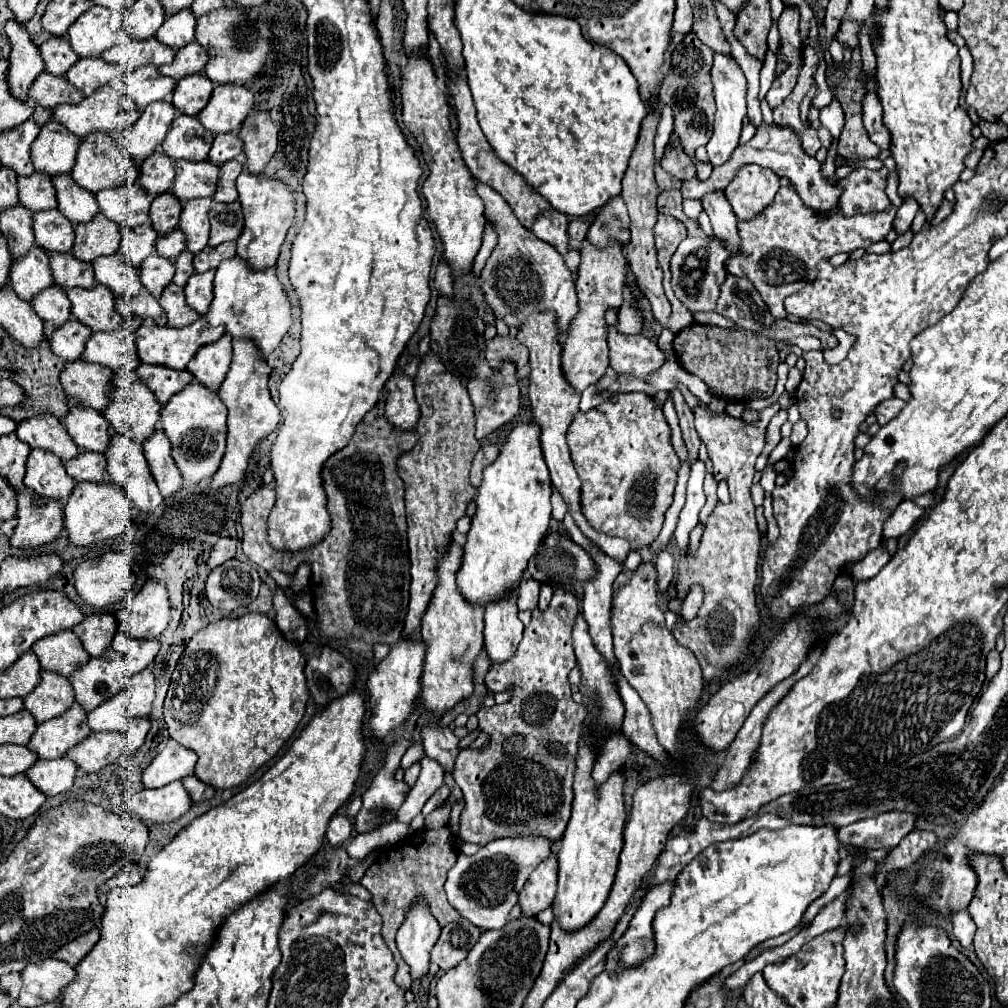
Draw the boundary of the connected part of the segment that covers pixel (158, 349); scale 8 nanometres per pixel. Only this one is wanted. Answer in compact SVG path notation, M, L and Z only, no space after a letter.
M203 316L195 320L193 324L187 324L183 328L169 328L169 326L157 326L151 318L145 318L143 324L137 328L137 346L139 346L139 360L143 364L163 364L173 370L183 370L187 362L195 356L195 352L209 342L215 342L223 336L225 328L217 326L211 328Z

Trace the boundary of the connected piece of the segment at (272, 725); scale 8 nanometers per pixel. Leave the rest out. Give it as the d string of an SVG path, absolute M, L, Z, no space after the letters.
M245 614L239 618L221 618L189 640L171 676L163 704L163 720L169 736L199 756L195 776L201 782L223 790L241 786L279 752L301 722L307 700L309 692L299 646L283 640L275 622L265 614Z

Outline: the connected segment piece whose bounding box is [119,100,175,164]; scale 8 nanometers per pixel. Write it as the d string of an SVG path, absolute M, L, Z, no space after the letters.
M161 100L161 102L149 104L143 110L143 114L139 116L139 120L135 124L131 124L119 136L123 150L137 164L141 164L147 158L147 154L151 154L159 148L159 144L163 142L163 138L169 132L173 118L175 118L175 108L171 106L171 102Z

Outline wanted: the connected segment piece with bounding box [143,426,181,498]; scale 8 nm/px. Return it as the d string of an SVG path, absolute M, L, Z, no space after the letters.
M161 426L155 428L155 432L149 436L147 442L143 442L143 454L149 462L151 474L163 494L163 498L175 494L181 488L181 472L171 458L171 442L167 440Z

